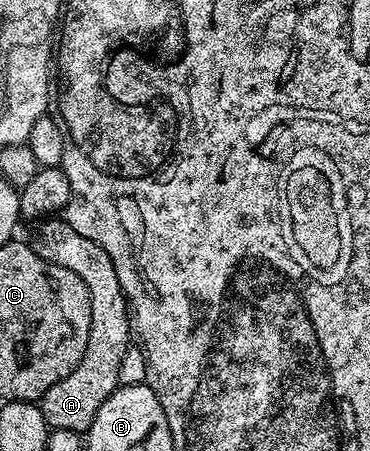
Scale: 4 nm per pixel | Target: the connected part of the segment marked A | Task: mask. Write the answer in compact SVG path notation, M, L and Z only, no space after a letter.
M57 216L45 218L37 227L37 235L31 238L33 251L43 260L59 264L59 268L71 268L71 272L87 284L87 292L91 296L91 332L87 332L87 352L83 352L83 360L79 360L75 372L71 372L71 376L63 376L59 384L47 388L39 403L43 420L50 431L70 430L84 435L95 420L95 412L103 408L103 400L117 390L119 363L123 361L123 352L127 352L131 344L129 301L125 299L123 284L119 284L115 264L111 264L111 256L107 256L95 240L79 236L69 222Z

